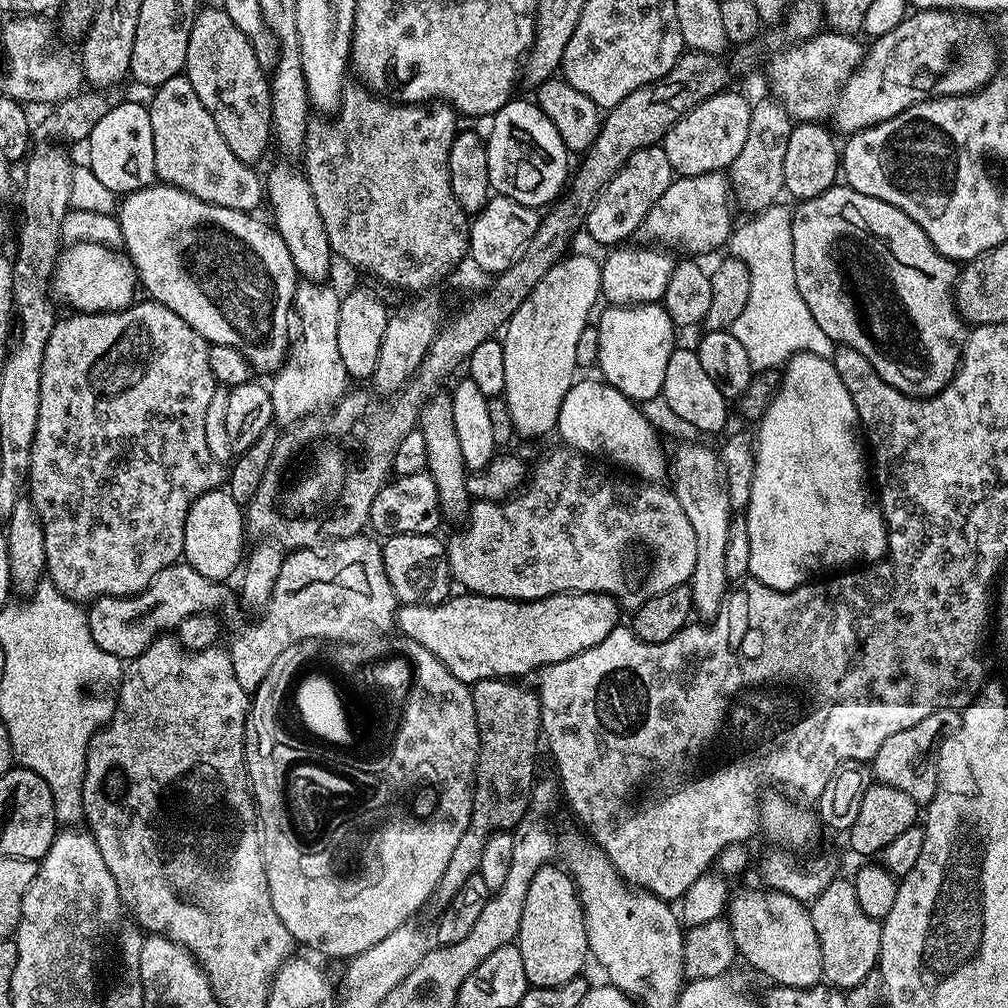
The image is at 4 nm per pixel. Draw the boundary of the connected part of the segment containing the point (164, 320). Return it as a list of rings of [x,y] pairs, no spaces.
[[[145,299],[145,304],[141,302],[133,303],[131,306],[124,308],[121,312],[85,312],[83,314],[68,314],[65,318],[57,319],[54,330],[50,330],[50,340],[46,342],[46,354],[42,354],[42,390],[38,398],[38,424],[34,430],[34,442],[30,450],[30,466],[28,467],[28,482],[26,485],[27,499],[31,500],[38,518],[42,522],[42,534],[46,538],[46,576],[66,598],[77,602],[91,602],[102,598],[103,596],[139,596],[144,589],[150,586],[150,582],[166,566],[177,563],[184,555],[184,539],[186,538],[186,514],[190,506],[199,496],[206,494],[210,490],[221,487],[226,480],[225,465],[219,464],[210,454],[210,445],[206,442],[206,410],[210,407],[210,398],[214,398],[214,390],[218,387],[214,378],[214,370],[210,370],[210,345],[194,326],[182,322],[174,310],[166,306],[157,304],[155,300]]]

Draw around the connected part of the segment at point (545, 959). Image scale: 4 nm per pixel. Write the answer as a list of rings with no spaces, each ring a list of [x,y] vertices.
[[[556,862],[542,865],[538,874],[530,878],[530,890],[526,890],[526,906],[522,906],[522,922],[520,933],[516,935],[515,945],[522,954],[522,966],[526,970],[526,978],[531,987],[562,986],[585,970],[584,963],[589,963],[588,939],[586,938],[586,922],[584,908],[580,905],[580,893],[576,890],[576,881],[563,867]]]

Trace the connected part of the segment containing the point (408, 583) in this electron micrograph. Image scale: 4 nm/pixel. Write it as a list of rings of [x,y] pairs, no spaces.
[[[398,534],[383,541],[380,553],[386,578],[390,578],[390,586],[400,604],[441,604],[453,591],[448,550],[445,541],[438,537],[436,534]]]

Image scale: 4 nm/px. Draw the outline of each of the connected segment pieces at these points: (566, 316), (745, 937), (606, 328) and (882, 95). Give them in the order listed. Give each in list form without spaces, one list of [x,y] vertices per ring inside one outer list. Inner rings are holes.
[[[565,255],[526,294],[522,306],[514,310],[502,329],[502,343],[506,354],[506,386],[502,393],[510,406],[516,436],[544,436],[556,427],[558,410],[566,390],[577,375],[574,346],[582,330],[589,327],[588,315],[600,294],[599,259],[592,256]]]
[[[763,887],[748,888],[731,897],[727,903],[726,919],[734,934],[734,946],[739,959],[745,960],[756,972],[761,972],[773,985],[782,988],[815,988],[821,983],[822,950],[818,946],[818,934],[814,934],[814,922],[807,903],[788,894],[765,891]]]
[[[663,303],[613,304],[605,309],[600,321],[594,324],[598,330],[596,364],[604,383],[614,386],[614,390],[633,402],[652,400],[661,395],[670,354],[678,347],[677,325],[673,324]]]
[[[946,9],[916,10],[911,14],[906,15],[904,20],[898,22],[889,33],[875,37],[875,39],[871,41],[872,45],[870,43],[867,45],[863,64],[860,64],[855,70],[853,70],[852,76],[840,88],[840,93],[836,96],[836,105],[833,106],[830,117],[830,124],[833,124],[831,124],[831,127],[835,129],[837,133],[844,132],[843,134],[861,132],[864,128],[869,128],[875,124],[881,124],[890,118],[894,118],[898,114],[902,114],[902,110],[914,106],[920,100],[930,100],[941,96],[969,96],[971,92],[978,92],[981,88],[986,87],[988,83],[995,78],[998,71],[998,63],[996,64],[997,37],[995,35],[992,37],[991,34],[988,33],[987,30],[976,20],[979,19],[970,12],[948,11]]]

